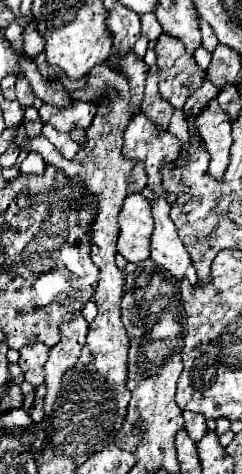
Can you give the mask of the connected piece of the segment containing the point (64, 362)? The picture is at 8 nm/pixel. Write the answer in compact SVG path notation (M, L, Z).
M78 315L74 321L64 323L60 327L60 343L50 349L50 357L44 365L46 369L46 403L44 403L44 413L52 415L56 411L56 401L62 395L64 389L64 375L78 365L82 347L86 343L88 335L88 323L84 321L82 315Z

